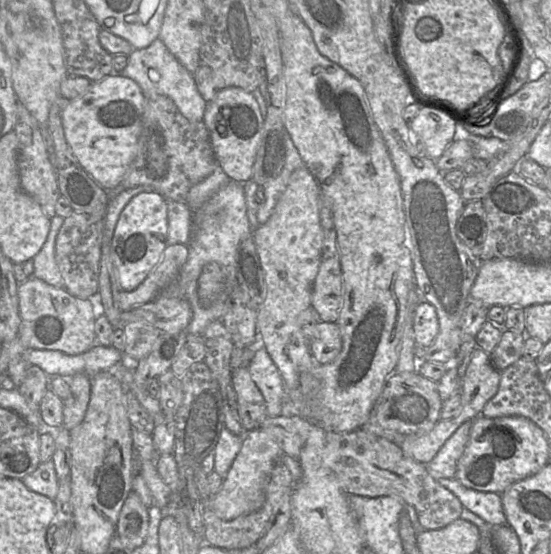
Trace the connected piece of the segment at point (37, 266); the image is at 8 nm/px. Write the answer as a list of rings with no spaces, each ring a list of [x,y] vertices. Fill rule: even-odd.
[[[55,214],[51,217],[50,230],[40,251],[32,258],[32,276],[56,288],[64,288],[64,282],[55,261],[55,243],[64,218]]]

